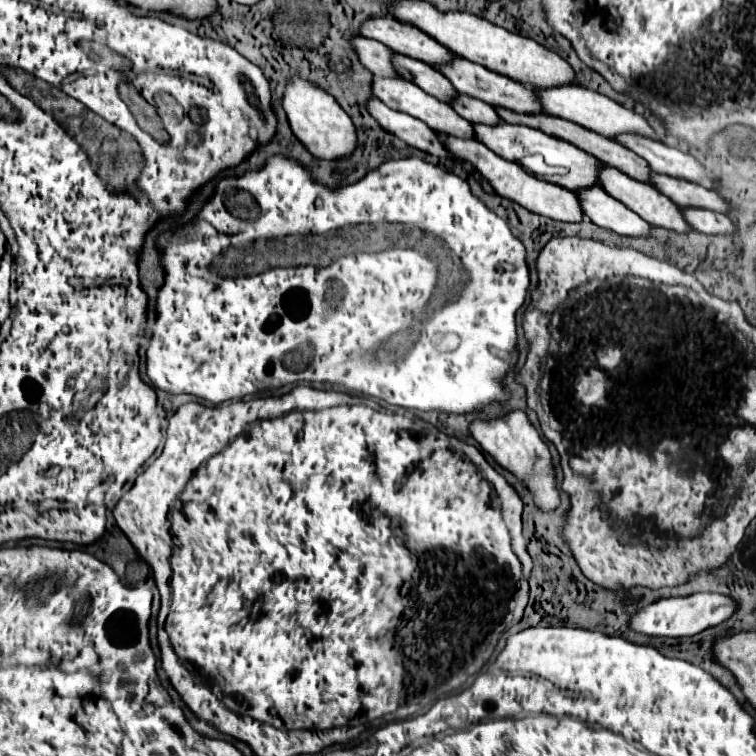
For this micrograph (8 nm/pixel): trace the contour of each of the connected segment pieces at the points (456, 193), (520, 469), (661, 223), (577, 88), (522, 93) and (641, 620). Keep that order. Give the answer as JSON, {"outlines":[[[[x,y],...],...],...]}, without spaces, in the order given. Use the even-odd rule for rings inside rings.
{"outlines":[[[[275,153],[267,159],[267,163],[261,169],[255,171],[247,171],[239,177],[223,177],[211,199],[207,199],[201,207],[201,211],[193,217],[193,221],[187,221],[183,225],[179,225],[177,229],[167,229],[163,233],[157,235],[155,239],[157,251],[159,251],[159,263],[165,271],[165,281],[157,291],[157,299],[155,299],[155,325],[151,331],[151,339],[147,343],[147,355],[151,357],[165,357],[169,361],[175,363],[175,367],[147,367],[147,375],[153,383],[153,387],[159,387],[161,391],[167,393],[189,393],[195,395],[199,399],[209,401],[209,385],[253,385],[255,381],[255,393],[261,391],[273,391],[279,389],[283,385],[289,383],[331,383],[331,385],[341,385],[349,391],[361,393],[361,395],[369,395],[375,399],[383,399],[391,405],[399,405],[405,409],[419,409],[419,411],[437,411],[441,409],[441,413],[453,413],[453,415],[463,415],[463,413],[479,413],[485,405],[491,403],[501,403],[507,405],[511,401],[511,391],[505,387],[505,375],[517,365],[519,359],[519,347],[517,347],[517,327],[515,327],[515,313],[519,311],[519,307],[523,305],[527,291],[529,291],[529,267],[527,267],[527,253],[523,243],[511,233],[509,225],[495,215],[491,209],[487,209],[487,205],[483,201],[479,201],[471,189],[469,183],[449,171],[443,171],[439,165],[433,165],[425,159],[419,157],[407,157],[407,159],[391,159],[381,163],[377,169],[367,171],[365,177],[361,177],[357,183],[345,185],[345,187],[327,187],[321,181],[317,181],[317,177],[303,167],[299,161],[283,155],[283,153]],[[201,219],[209,223],[211,231],[207,235],[201,235]],[[361,225],[373,225],[373,229],[355,229]],[[399,225],[405,229],[421,229],[427,231],[431,235],[437,235],[439,239],[445,241],[445,245],[459,255],[461,263],[465,265],[465,269],[469,271],[469,283],[461,289],[461,295],[451,299],[451,303],[433,303],[433,311],[429,311],[429,299],[433,295],[435,283],[437,283],[437,271],[435,265],[427,259],[421,257],[421,253],[417,249],[411,247],[401,247],[399,249]],[[257,241],[273,241],[273,245],[261,245],[265,247],[261,251],[261,255],[257,257],[255,253],[255,243]],[[239,245],[249,245],[249,249],[253,251],[255,259],[253,261],[239,261]],[[371,251],[379,251],[381,261],[387,261],[385,251],[389,251],[389,263],[379,263],[379,265],[371,265],[369,261],[361,261],[351,265],[349,263],[349,255],[359,255],[359,253],[371,253]],[[333,289],[333,303],[329,299],[329,293]]],[[[511,411],[505,417],[493,421],[473,421],[471,435],[483,447],[483,451],[487,451],[501,467],[511,471],[519,481],[527,485],[537,509],[549,513],[559,507],[561,497],[557,489],[557,473],[551,453],[523,411]]],[[[599,163],[599,169],[597,169],[597,175],[599,175],[599,181],[601,181],[601,187],[615,199],[619,199],[621,203],[625,203],[631,211],[635,211],[641,219],[645,219],[649,225],[655,225],[655,227],[665,227],[665,229],[673,229],[677,233],[685,233],[689,231],[689,225],[685,223],[685,219],[681,219],[681,213],[679,213],[679,207],[671,203],[671,199],[665,199],[665,195],[661,195],[655,187],[651,187],[649,183],[641,183],[637,179],[631,179],[629,175],[625,175],[623,171],[619,171],[617,167],[611,167],[607,163]]],[[[571,83],[571,85],[545,87],[545,89],[533,89],[533,91],[535,91],[535,95],[537,95],[537,99],[539,99],[539,103],[541,103],[545,113],[557,115],[561,119],[569,119],[569,121],[573,121],[577,125],[583,125],[583,127],[599,133],[599,135],[615,139],[621,133],[639,133],[639,135],[657,139],[657,135],[653,133],[653,129],[649,127],[649,123],[641,115],[621,107],[619,103],[615,103],[613,99],[609,99],[609,97],[605,97],[601,93],[595,93],[595,91],[585,89],[581,85],[573,85]]],[[[453,55],[453,59],[449,63],[441,63],[441,65],[433,65],[439,73],[443,73],[457,91],[461,93],[467,93],[467,95],[473,95],[489,105],[497,103],[501,107],[509,107],[511,111],[517,111],[517,113],[537,113],[541,111],[541,107],[537,107],[537,103],[533,103],[533,99],[529,99],[529,91],[525,91],[525,85],[501,75],[501,73],[495,73],[479,63],[473,63],[473,61],[467,61],[459,55]]],[[[695,593],[689,597],[667,597],[653,601],[639,611],[635,611],[629,619],[629,627],[637,633],[649,635],[649,637],[691,637],[701,633],[707,627],[715,627],[723,621],[727,621],[735,611],[735,603],[717,593]]]]}

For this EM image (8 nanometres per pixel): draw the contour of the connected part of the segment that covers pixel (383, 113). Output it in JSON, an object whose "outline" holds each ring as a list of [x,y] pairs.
{"outline":[[[369,97],[365,107],[367,107],[367,113],[381,125],[381,129],[399,137],[409,147],[421,149],[421,151],[437,155],[437,157],[451,157],[449,153],[443,151],[441,139],[437,139],[437,133],[433,129],[429,129],[423,121],[419,121],[407,113],[389,109],[377,97]]]}

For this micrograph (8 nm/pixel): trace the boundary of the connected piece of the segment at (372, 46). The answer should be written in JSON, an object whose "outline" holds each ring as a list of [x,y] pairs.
{"outline":[[[351,37],[349,41],[351,41],[361,65],[365,69],[369,69],[375,77],[383,77],[383,75],[397,77],[397,75],[393,75],[393,65],[389,63],[389,55],[391,55],[389,47],[385,47],[379,41],[365,39],[365,37]]]}

